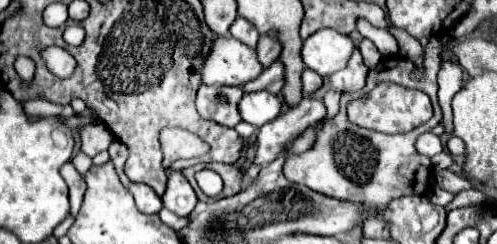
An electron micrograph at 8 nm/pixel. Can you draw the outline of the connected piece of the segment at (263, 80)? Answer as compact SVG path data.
M276 60L272 62L258 78L250 80L248 84L242 86L244 92L258 92L258 90L266 90L266 92L274 92L280 94L284 86L284 66Z

